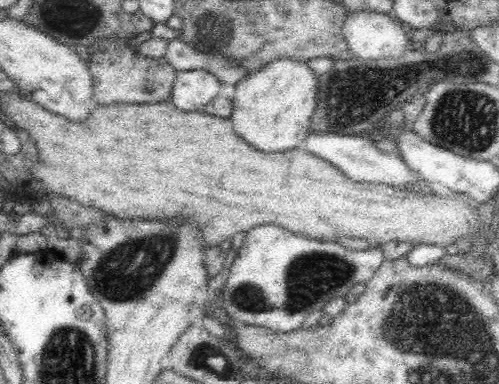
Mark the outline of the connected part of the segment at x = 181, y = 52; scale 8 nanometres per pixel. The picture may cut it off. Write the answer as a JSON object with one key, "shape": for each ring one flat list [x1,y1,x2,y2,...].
{"shape":[[180,38,168,40,168,48,166,48,164,58,174,66,176,72,208,70,208,72,216,74,216,78,220,78,222,84,234,84,236,86,248,74,246,68,228,62,222,54,200,52,194,46,188,46,186,42,182,42]]}

